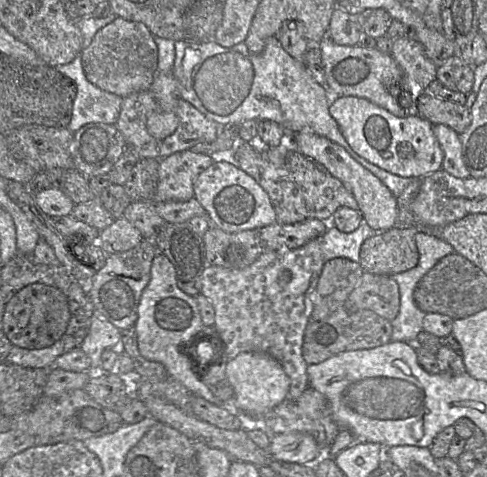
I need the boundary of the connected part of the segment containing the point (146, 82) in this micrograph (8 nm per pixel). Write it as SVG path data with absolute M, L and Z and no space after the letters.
M121 17L95 34L90 45L82 50L81 58L83 71L89 82L122 98L135 92L149 90L158 72L158 46L150 30L141 22L127 21Z

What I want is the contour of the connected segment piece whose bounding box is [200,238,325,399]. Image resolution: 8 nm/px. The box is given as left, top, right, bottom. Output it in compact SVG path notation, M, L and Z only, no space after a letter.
M318 238L292 250L269 251L242 269L207 265L200 276L200 294L207 297L215 310L214 328L224 347L223 362L242 352L260 352L281 363L290 379L288 397L297 399L309 387L308 364L302 356L304 332L313 310L313 294L325 261Z

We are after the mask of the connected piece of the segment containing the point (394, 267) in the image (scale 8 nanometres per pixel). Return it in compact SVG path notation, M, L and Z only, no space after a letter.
M402 226L375 232L360 249L359 264L363 271L394 276L414 268L419 260L416 232L416 228Z

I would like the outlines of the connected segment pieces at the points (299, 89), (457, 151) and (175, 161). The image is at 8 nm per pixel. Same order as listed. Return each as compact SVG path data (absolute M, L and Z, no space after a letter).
M276 36L268 38L261 53L251 53L245 42L232 47L223 47L214 40L204 43L177 41L175 42L175 61L172 73L178 83L180 98L189 102L207 118L219 125L224 126L227 123L241 124L250 119L257 121L271 120L280 124L289 134L310 131L326 137L342 146L355 161L381 180L396 198L402 194L413 179L421 179L397 176L356 154L343 137L337 122L329 113L329 106L333 97L326 86L317 83L303 62L294 59L283 49Z
M435 124L432 129L440 148L443 151L441 169L456 178L469 178L470 173L463 161L460 134L443 124Z
M184 150L171 154L160 160L159 180L154 202L184 202L194 197L194 182L198 175L213 164L212 156Z

